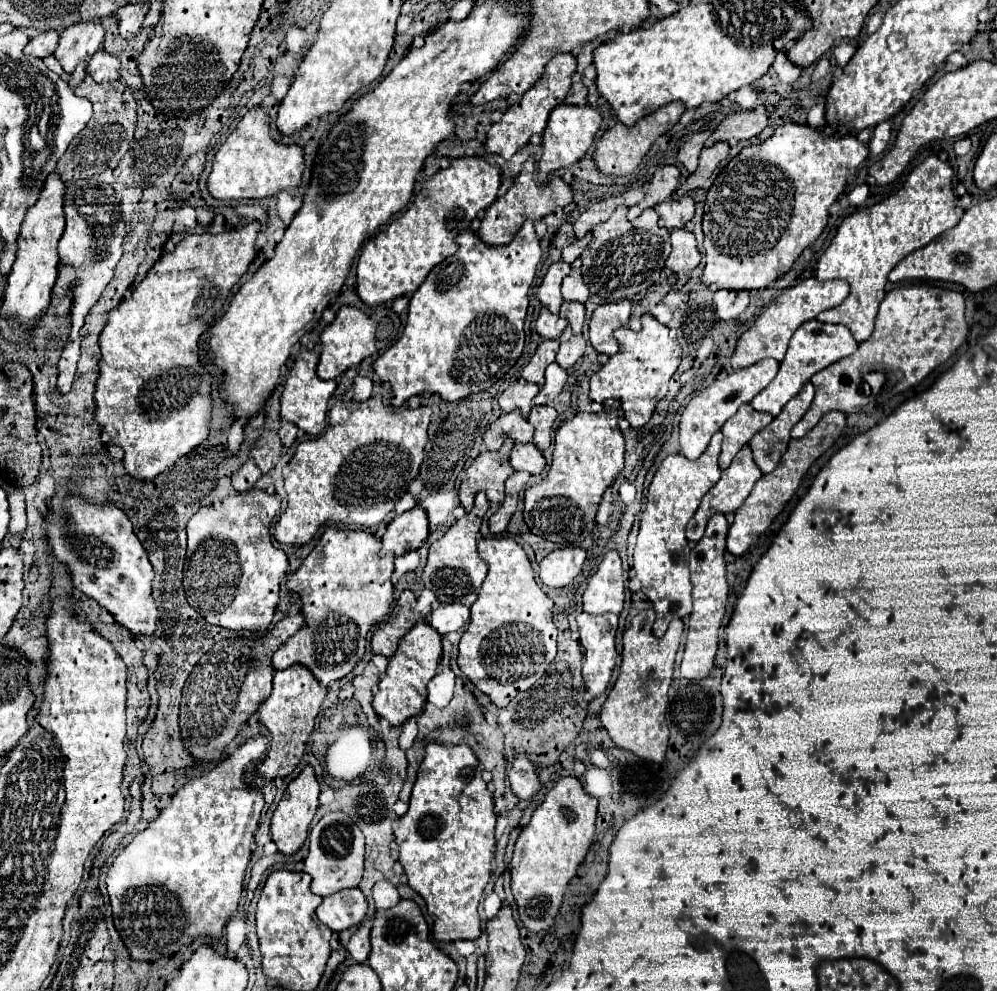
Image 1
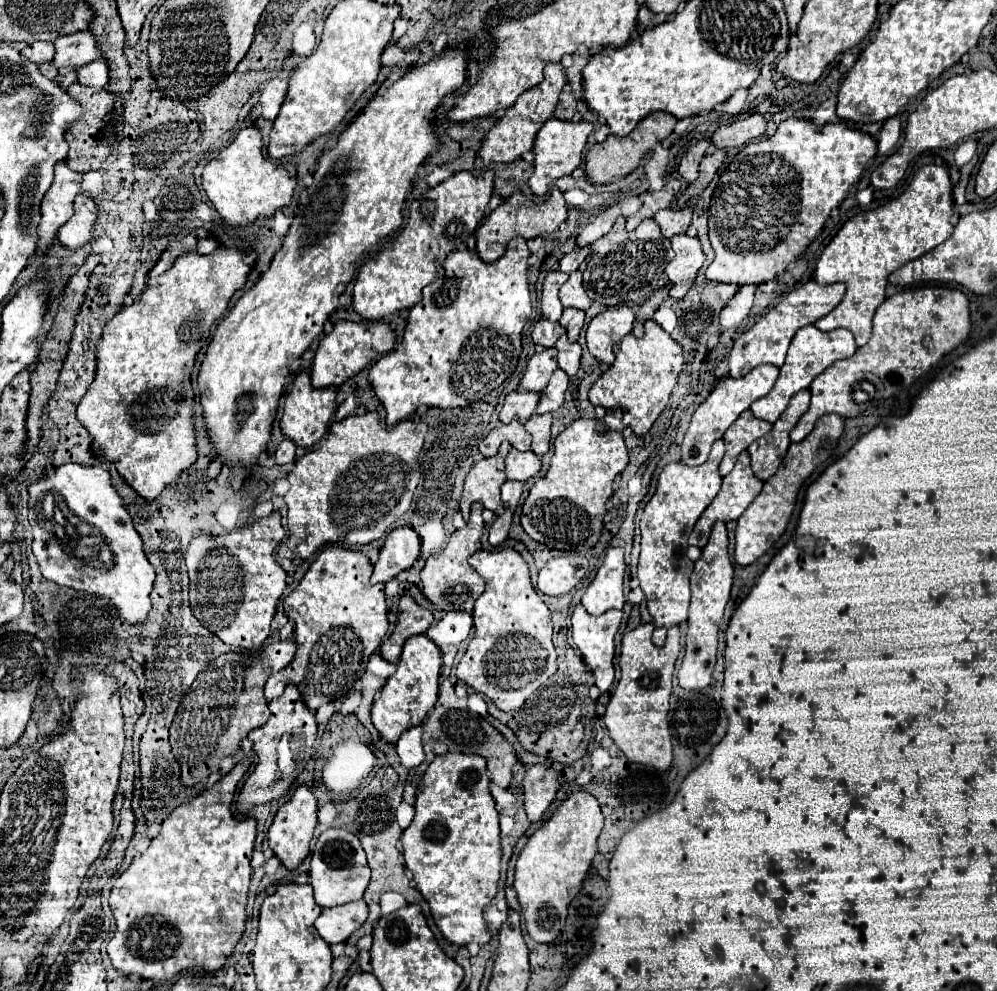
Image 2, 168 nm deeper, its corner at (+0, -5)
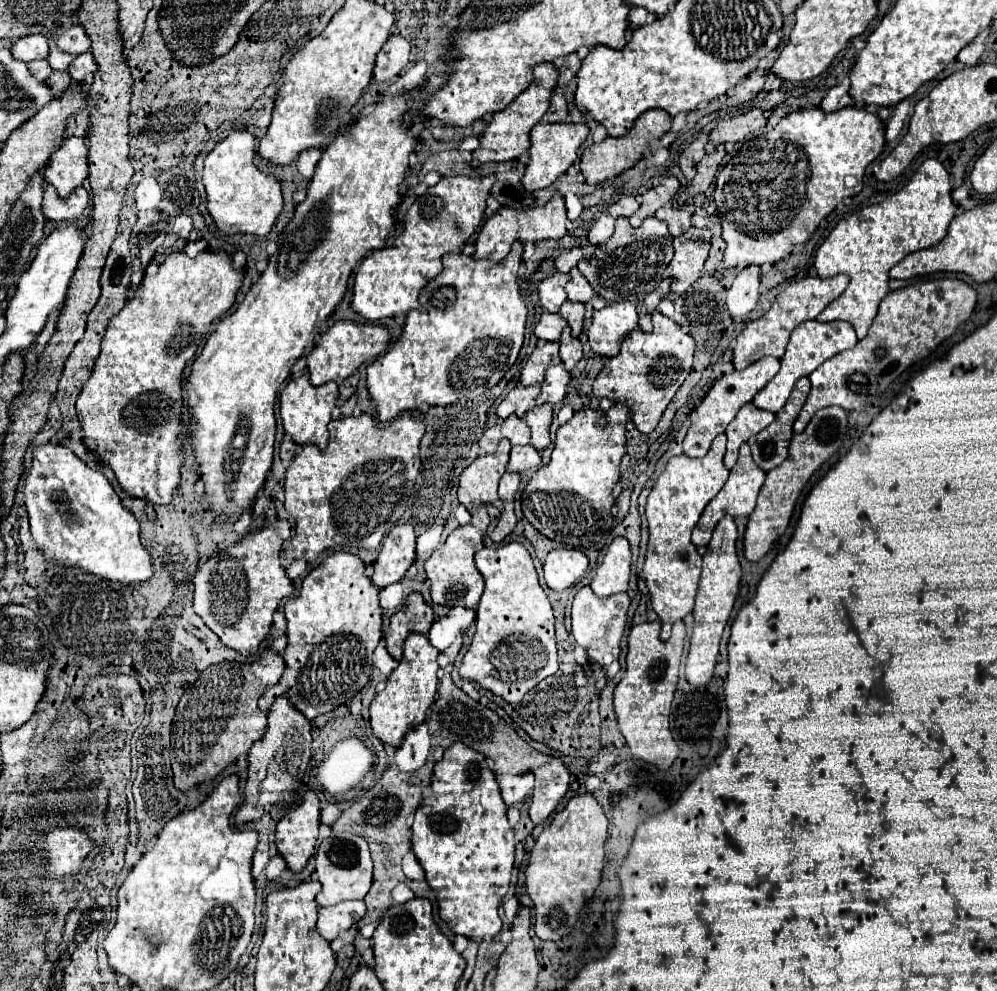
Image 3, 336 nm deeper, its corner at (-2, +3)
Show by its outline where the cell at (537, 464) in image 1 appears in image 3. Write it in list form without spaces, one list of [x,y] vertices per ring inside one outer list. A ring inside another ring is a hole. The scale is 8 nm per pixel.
[[[526,444],[526,446],[512,446],[512,452],[510,452],[510,462],[508,462],[508,472],[524,472],[524,470],[530,470],[530,468],[538,468],[542,462],[540,458],[540,452]]]

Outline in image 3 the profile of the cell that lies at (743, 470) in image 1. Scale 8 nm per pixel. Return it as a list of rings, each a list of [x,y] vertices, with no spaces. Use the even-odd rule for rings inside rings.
[[[742,444],[738,462],[730,470],[730,476],[728,476],[724,488],[720,490],[718,498],[714,498],[714,502],[710,502],[710,506],[706,506],[706,510],[702,512],[702,518],[698,520],[698,524],[692,530],[694,546],[706,546],[710,542],[710,536],[712,536],[712,530],[714,530],[716,522],[722,520],[726,514],[730,514],[730,516],[750,516],[754,506],[756,506],[756,498],[758,498],[758,492],[760,492],[760,488],[764,484],[764,478],[766,478],[766,474],[754,464],[748,444]]]

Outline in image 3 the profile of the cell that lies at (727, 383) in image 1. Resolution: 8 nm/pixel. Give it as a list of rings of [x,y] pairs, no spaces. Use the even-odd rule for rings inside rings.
[[[764,356],[758,362],[750,364],[746,370],[740,372],[732,372],[732,374],[724,374],[720,380],[714,382],[714,386],[710,388],[710,392],[706,394],[706,398],[702,400],[702,404],[696,408],[696,422],[692,422],[692,426],[688,428],[688,434],[684,438],[684,454],[690,458],[702,458],[708,450],[712,440],[722,434],[726,430],[726,426],[734,420],[736,412],[748,404],[754,394],[758,390],[762,390],[762,386],[766,386],[768,380],[774,378],[774,374],[778,374],[780,370],[780,360],[774,356]]]

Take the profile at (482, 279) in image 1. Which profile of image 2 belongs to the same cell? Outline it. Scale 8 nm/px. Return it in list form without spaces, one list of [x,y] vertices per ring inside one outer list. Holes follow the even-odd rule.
[[[514,238],[506,254],[486,264],[476,252],[460,250],[450,252],[444,260],[444,278],[428,284],[424,298],[410,308],[410,318],[404,330],[402,344],[384,354],[368,374],[368,382],[374,388],[376,398],[386,408],[386,424],[396,424],[408,414],[414,414],[420,406],[428,408],[458,408],[480,400],[484,394],[496,390],[514,370],[520,358],[520,336],[524,324],[530,320],[530,292],[528,292],[528,256],[530,250],[524,238]]]

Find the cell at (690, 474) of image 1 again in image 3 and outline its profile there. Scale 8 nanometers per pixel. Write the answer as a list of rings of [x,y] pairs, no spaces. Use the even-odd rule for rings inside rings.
[[[726,434],[716,436],[704,458],[692,460],[690,456],[674,456],[668,460],[666,470],[660,474],[646,502],[648,520],[648,552],[644,560],[644,580],[650,590],[650,602],[654,612],[660,616],[662,632],[660,638],[670,638],[670,628],[676,620],[682,620],[692,612],[694,596],[698,588],[698,576],[702,568],[702,556],[690,542],[690,532],[696,526],[706,504],[720,492],[728,478],[728,468],[722,458],[726,452]]]

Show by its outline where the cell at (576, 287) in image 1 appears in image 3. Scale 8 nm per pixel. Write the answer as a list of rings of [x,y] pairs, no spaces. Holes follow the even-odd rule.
[[[578,268],[570,270],[570,282],[566,284],[566,294],[568,294],[568,300],[572,302],[582,302],[586,304],[592,296],[594,296],[594,290],[592,286],[586,282],[586,278],[578,272]]]

